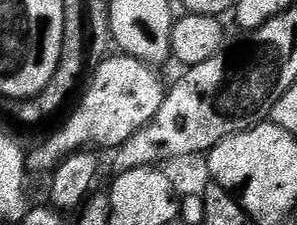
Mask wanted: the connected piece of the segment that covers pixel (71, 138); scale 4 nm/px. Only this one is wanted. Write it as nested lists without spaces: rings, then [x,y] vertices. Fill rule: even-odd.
[[[115,54],[96,68],[80,105],[68,116],[68,121],[30,152],[30,168],[36,172],[51,173],[73,152],[89,146],[119,149],[138,130],[142,130],[158,114],[166,95],[166,83],[153,65],[133,56]],[[92,144],[97,144],[92,145]]]

